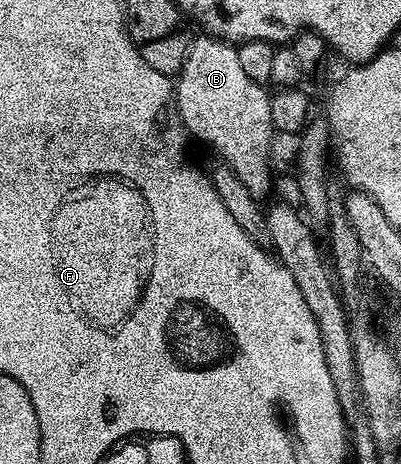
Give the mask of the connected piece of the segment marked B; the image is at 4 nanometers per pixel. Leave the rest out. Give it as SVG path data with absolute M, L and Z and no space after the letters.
M201 34L201 37L194 39L189 45L189 53L185 59L185 64L181 67L179 75L175 80L175 99L177 101L177 117L181 119L181 126L185 129L186 133L190 137L193 136L197 140L202 140L209 148L214 148L218 152L220 163L225 164L235 174L239 181L243 182L243 186L250 191L256 198L262 198L269 192L269 187L272 186L273 180L269 177L269 151L273 148L273 136L275 137L275 129L271 122L271 102L269 101L270 93L266 91L264 87L255 82L251 82L251 78L247 78L247 74L241 69L239 63L239 54L237 53L236 47L232 43L224 40L217 39L216 36L210 36L208 34Z

